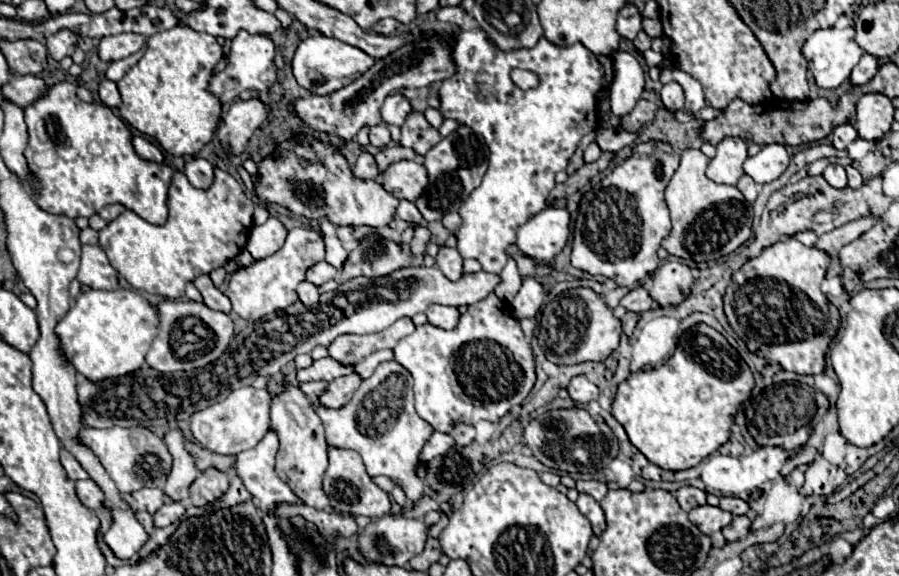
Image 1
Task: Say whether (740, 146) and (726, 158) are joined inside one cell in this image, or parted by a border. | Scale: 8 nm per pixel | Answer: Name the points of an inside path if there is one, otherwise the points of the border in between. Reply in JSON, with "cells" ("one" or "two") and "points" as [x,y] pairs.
{"cells":"one","points":[[734,161]]}

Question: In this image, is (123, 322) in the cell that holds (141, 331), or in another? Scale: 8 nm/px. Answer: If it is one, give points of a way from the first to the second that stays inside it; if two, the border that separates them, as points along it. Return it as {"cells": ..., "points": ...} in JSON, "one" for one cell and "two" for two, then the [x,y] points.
{"cells":"one","points":[[132,329]]}

